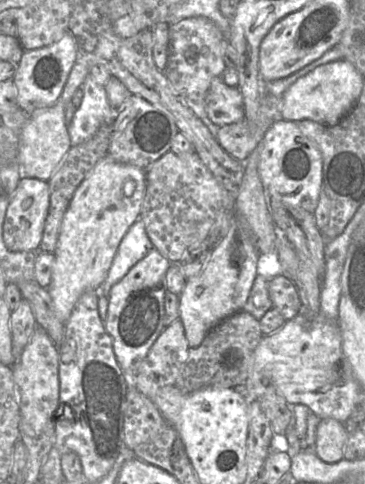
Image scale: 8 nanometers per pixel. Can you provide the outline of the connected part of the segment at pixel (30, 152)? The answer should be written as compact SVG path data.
M77 57L70 72L60 98L52 105L37 109L30 114L28 121L19 133L17 161L22 171L22 177L36 178L47 181L52 176L59 163L71 148L68 126L65 121L65 109L77 89L82 88L88 74L90 64L86 59Z

